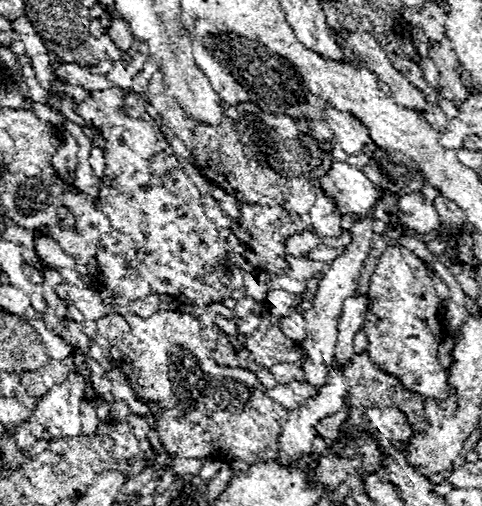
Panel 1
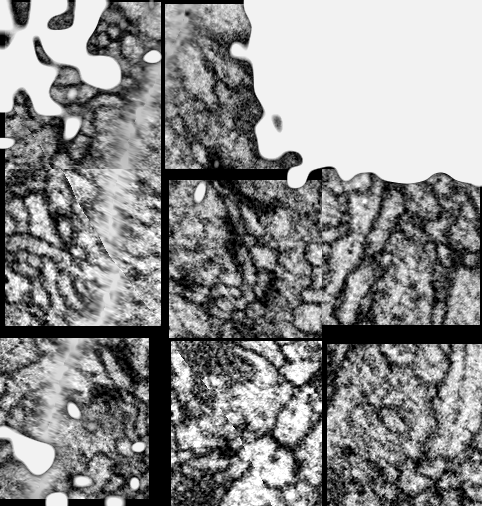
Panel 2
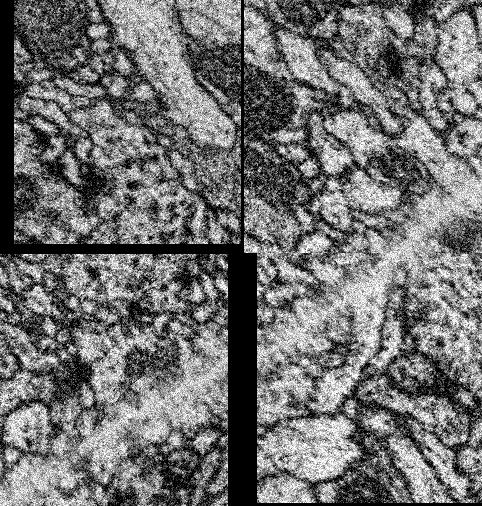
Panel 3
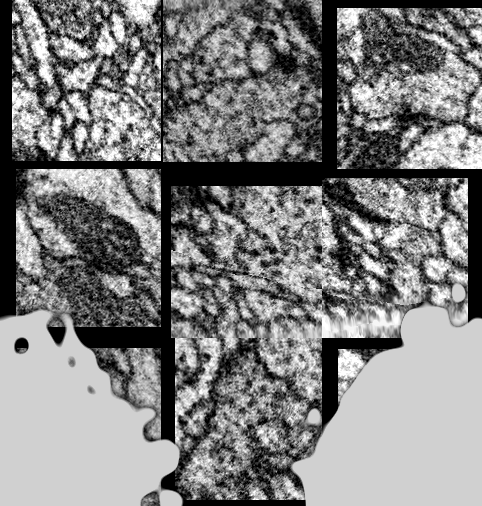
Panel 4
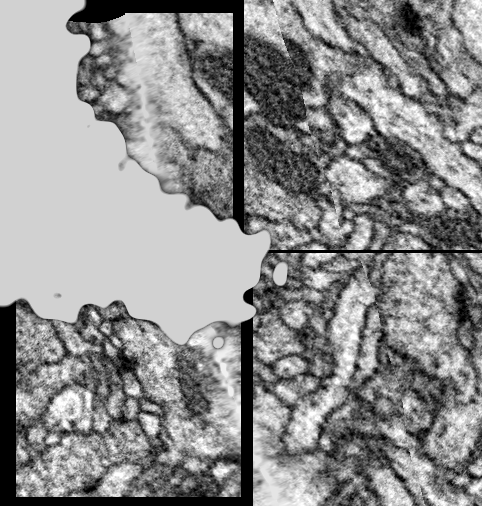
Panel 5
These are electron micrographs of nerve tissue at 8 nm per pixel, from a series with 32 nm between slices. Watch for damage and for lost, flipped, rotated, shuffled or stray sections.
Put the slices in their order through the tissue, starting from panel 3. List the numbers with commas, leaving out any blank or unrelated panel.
3, 5, 1, 4, 2

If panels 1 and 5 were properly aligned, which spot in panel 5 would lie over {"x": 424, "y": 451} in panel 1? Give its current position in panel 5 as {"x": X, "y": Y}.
{"x": 443, "y": 439}

